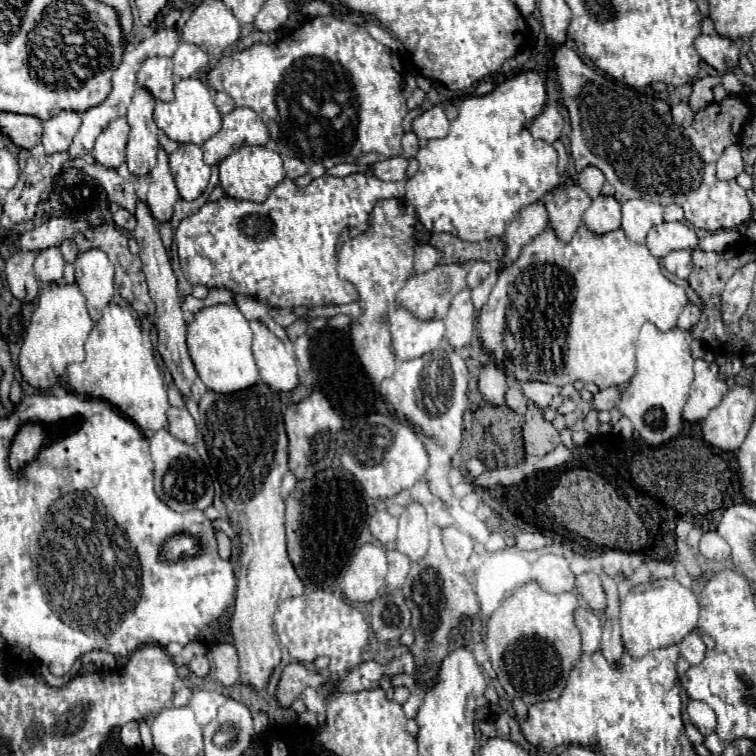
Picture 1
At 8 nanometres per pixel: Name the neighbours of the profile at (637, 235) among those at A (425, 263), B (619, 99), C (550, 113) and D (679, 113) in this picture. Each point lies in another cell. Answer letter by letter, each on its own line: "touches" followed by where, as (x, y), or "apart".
A: apart
B: touches (644, 198)
C: apart
D: apart

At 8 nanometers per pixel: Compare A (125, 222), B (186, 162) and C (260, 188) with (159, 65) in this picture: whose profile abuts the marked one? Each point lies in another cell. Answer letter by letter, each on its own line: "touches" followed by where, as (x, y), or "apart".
A: apart
B: apart
C: apart

